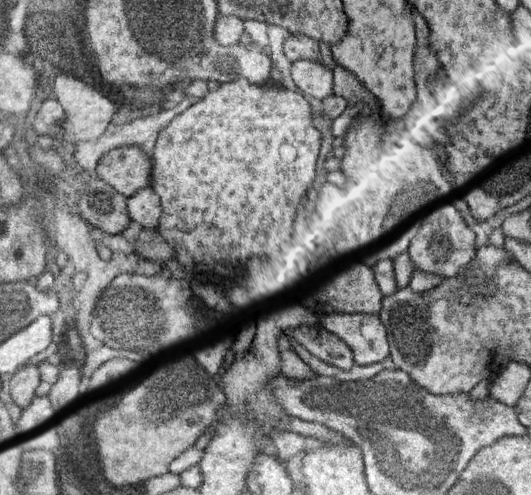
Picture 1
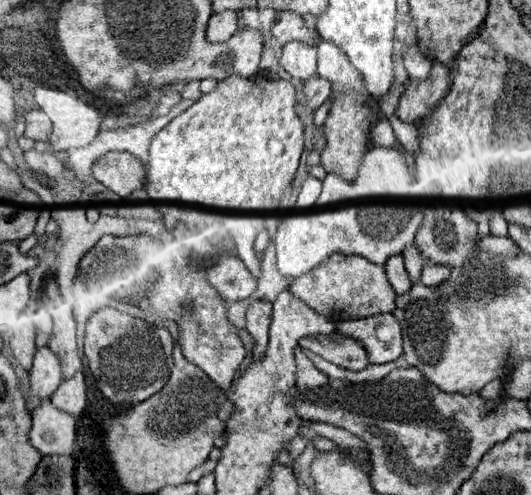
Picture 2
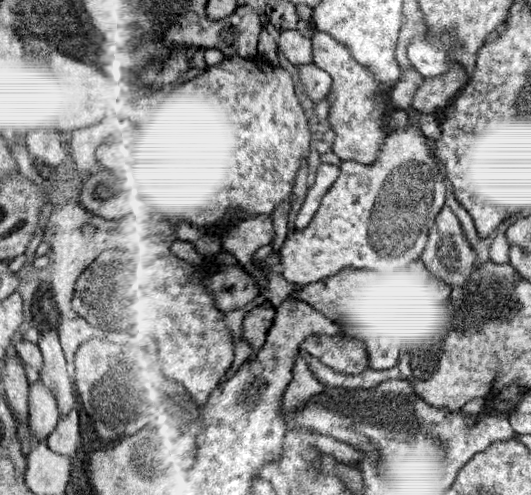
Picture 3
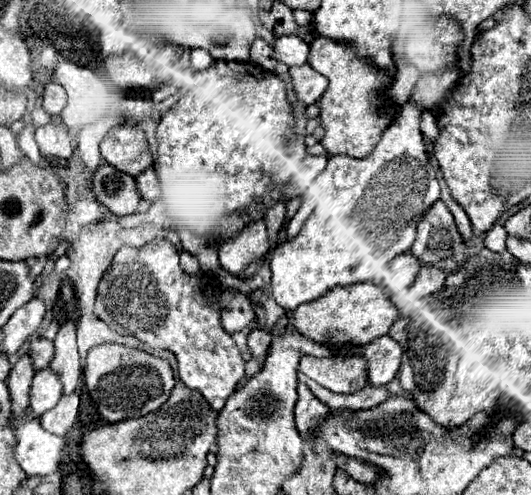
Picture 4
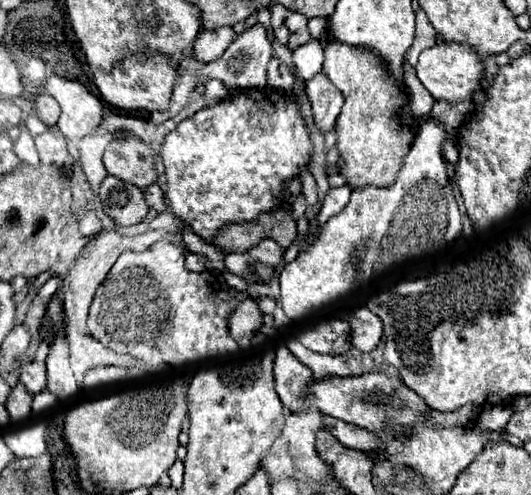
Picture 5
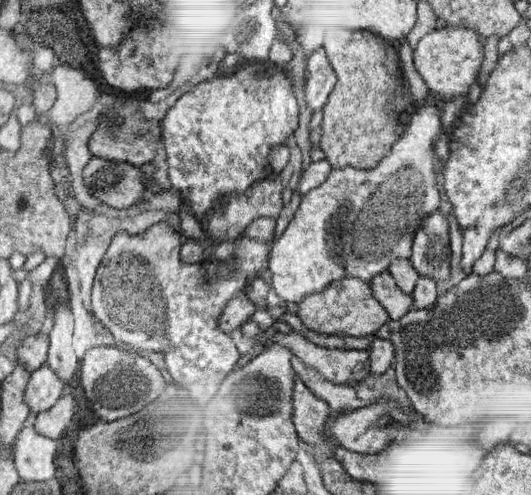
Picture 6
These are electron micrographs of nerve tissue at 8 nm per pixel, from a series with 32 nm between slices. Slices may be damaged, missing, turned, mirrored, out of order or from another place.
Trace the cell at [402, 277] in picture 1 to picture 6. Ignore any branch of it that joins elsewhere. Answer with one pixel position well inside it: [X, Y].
[407, 278]

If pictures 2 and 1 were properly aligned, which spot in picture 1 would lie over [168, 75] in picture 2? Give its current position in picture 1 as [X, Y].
[176, 69]

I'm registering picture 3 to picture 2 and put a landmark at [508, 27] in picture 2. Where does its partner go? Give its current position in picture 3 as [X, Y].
[527, 26]

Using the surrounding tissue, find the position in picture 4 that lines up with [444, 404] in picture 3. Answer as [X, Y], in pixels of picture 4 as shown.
[449, 417]

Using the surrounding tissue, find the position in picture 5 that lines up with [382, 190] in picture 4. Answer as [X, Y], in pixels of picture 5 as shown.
[406, 226]

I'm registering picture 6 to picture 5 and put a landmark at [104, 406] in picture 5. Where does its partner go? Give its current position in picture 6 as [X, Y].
[121, 425]

